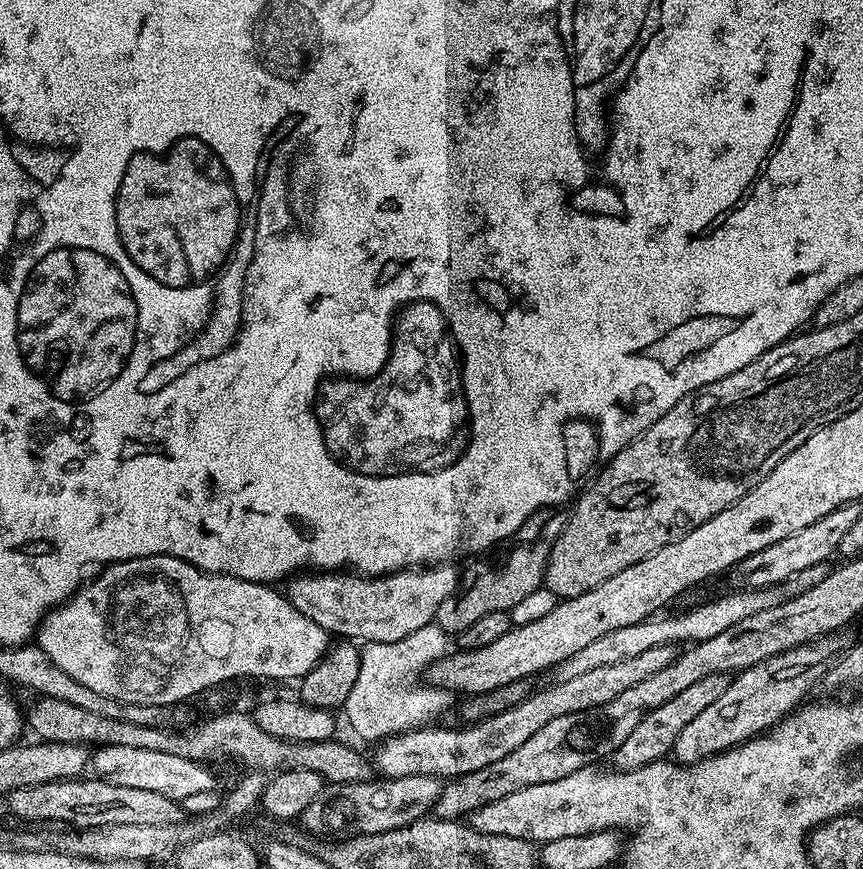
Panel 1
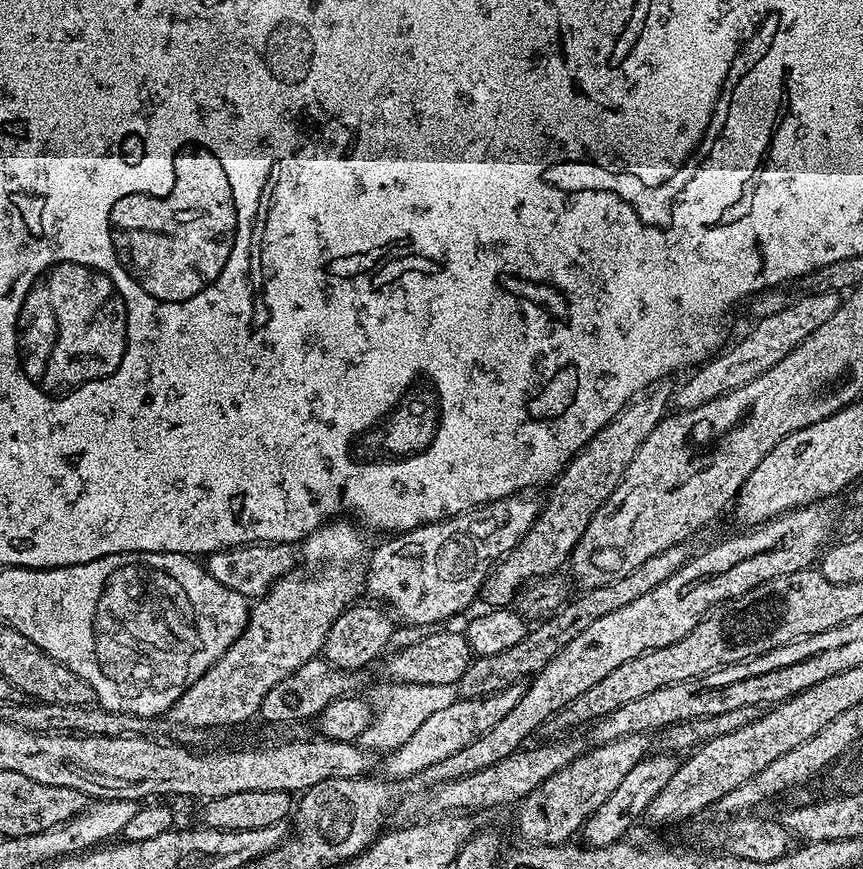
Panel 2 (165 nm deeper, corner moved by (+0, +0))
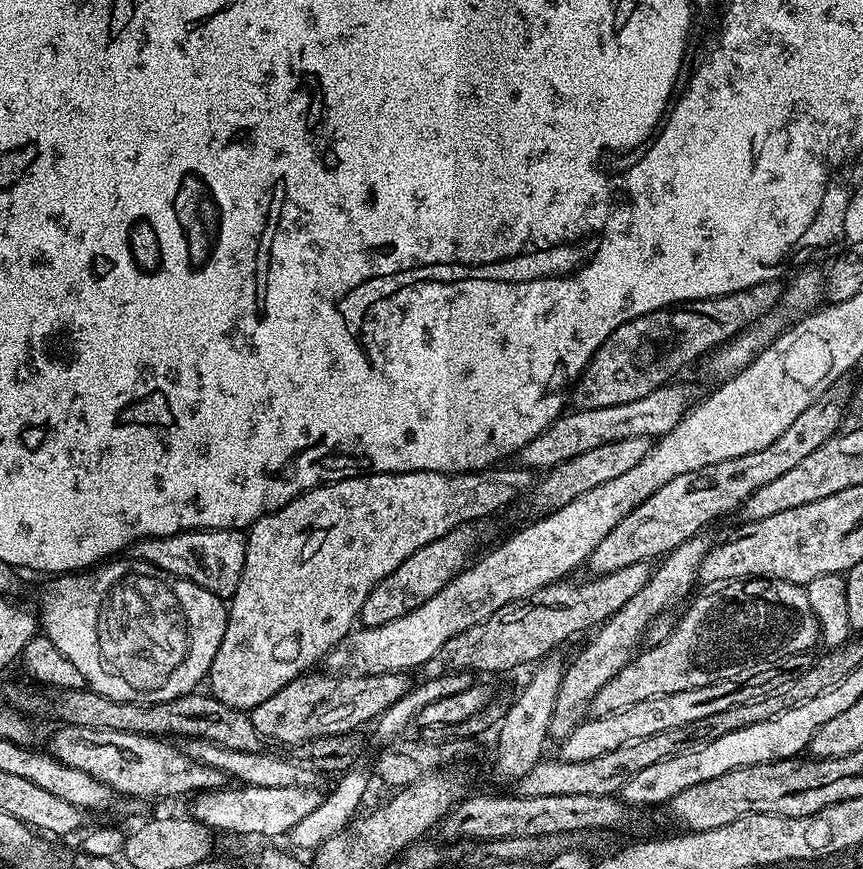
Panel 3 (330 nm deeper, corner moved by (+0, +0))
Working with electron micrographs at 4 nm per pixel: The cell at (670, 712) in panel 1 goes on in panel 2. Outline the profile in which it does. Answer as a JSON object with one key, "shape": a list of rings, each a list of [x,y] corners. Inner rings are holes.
{"shape":[[[643,732],[630,734],[626,738],[618,738],[614,742],[599,744],[581,753],[568,768],[558,770],[558,774],[550,774],[542,786],[538,786],[525,796],[520,808],[520,832],[525,841],[538,844],[566,844],[572,836],[583,829],[589,816],[618,790],[622,778],[626,778],[632,767],[638,766],[644,757],[649,755],[649,737]]]}

